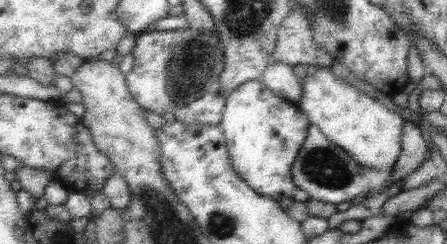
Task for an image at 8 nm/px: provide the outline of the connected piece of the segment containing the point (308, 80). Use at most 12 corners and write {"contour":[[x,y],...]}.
{"contour":[[308,66],[310,124],[366,169],[390,171],[405,120]]}

